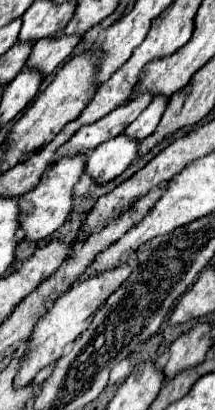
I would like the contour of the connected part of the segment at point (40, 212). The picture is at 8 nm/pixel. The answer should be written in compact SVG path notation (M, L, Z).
M80 153L66 155L64 159L56 161L52 169L48 169L48 173L44 175L44 181L38 187L34 187L32 191L18 197L18 203L22 209L20 227L26 231L26 239L30 239L30 241L46 239L64 225L64 221L68 219L68 215L72 211L74 185L80 181L84 171L86 171L86 155L80 155Z

